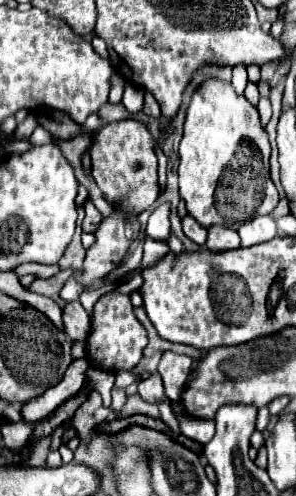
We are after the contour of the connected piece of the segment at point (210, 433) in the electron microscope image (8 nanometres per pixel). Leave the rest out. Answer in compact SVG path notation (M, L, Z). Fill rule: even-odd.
M173 403L173 409L179 411L179 427L181 427L181 431L183 431L185 437L189 437L189 439L193 439L193 441L197 441L200 444L209 443L213 439L215 434L214 421L195 419L195 417L183 415L179 403Z

